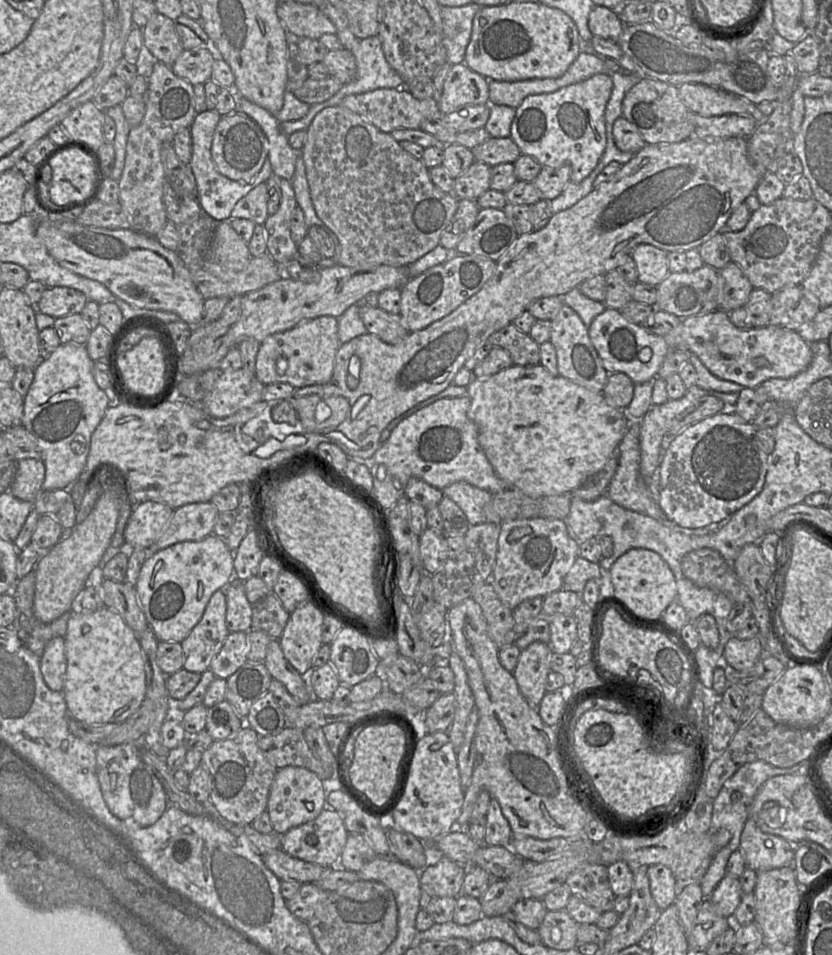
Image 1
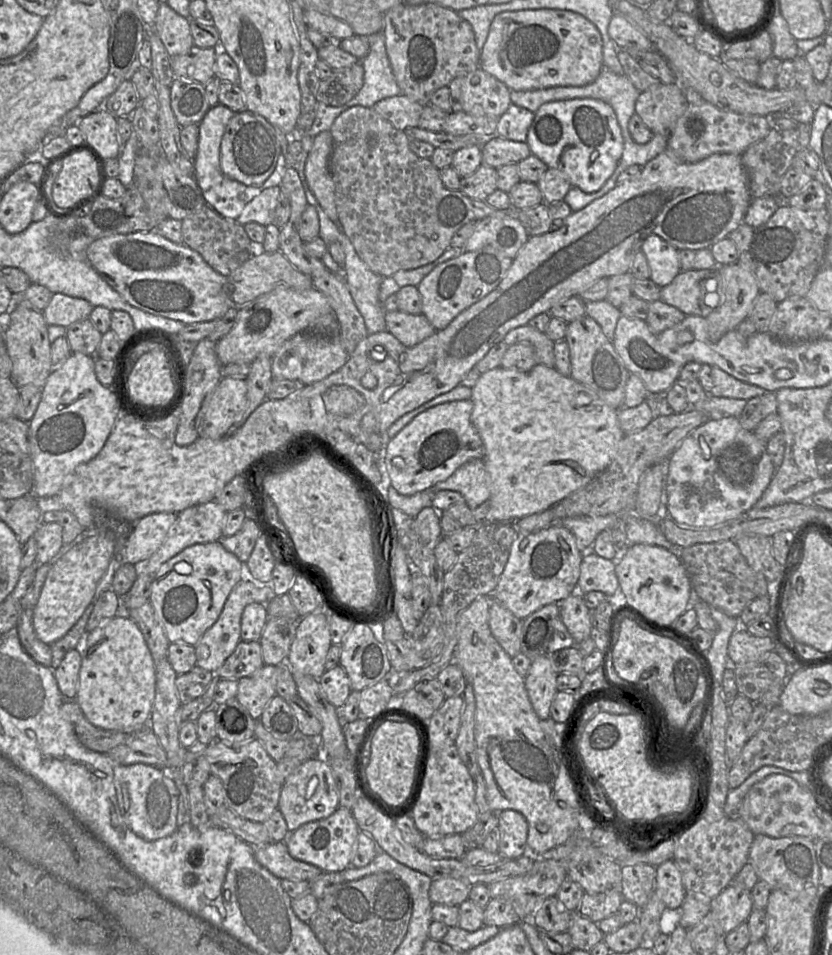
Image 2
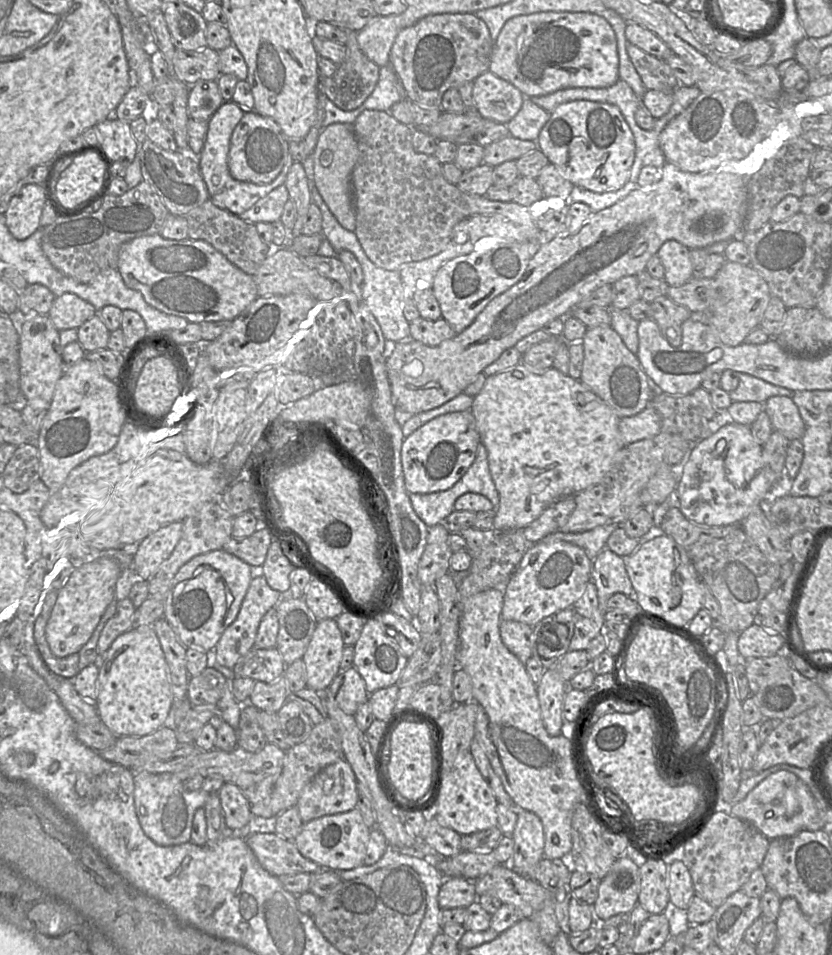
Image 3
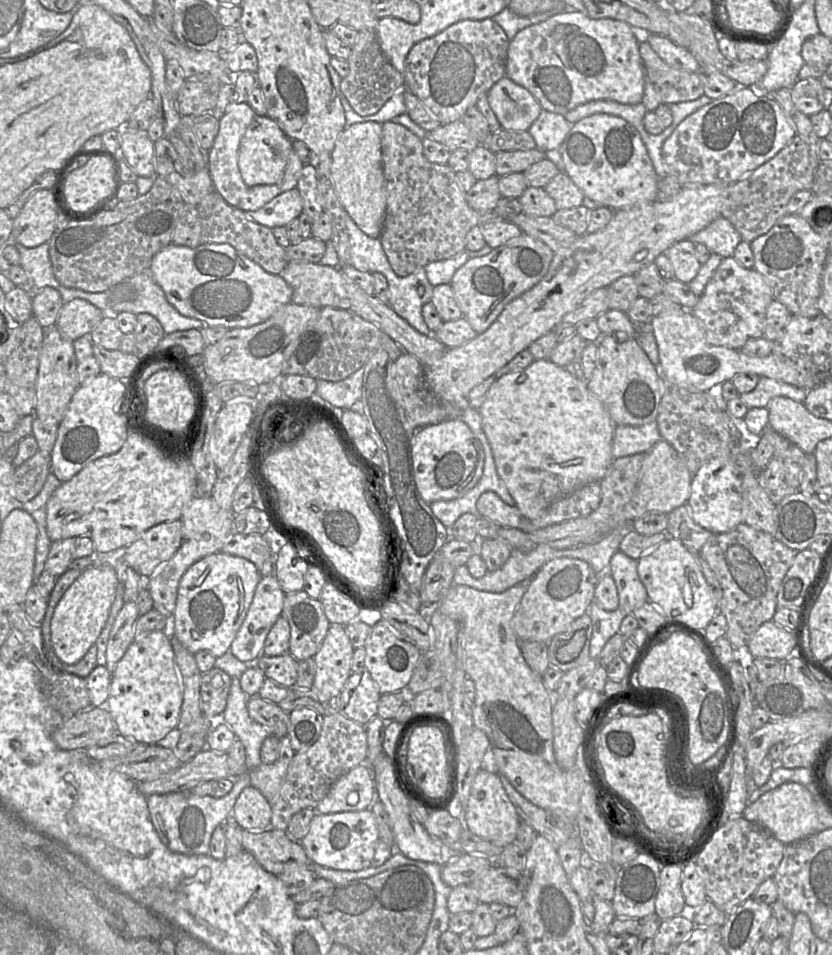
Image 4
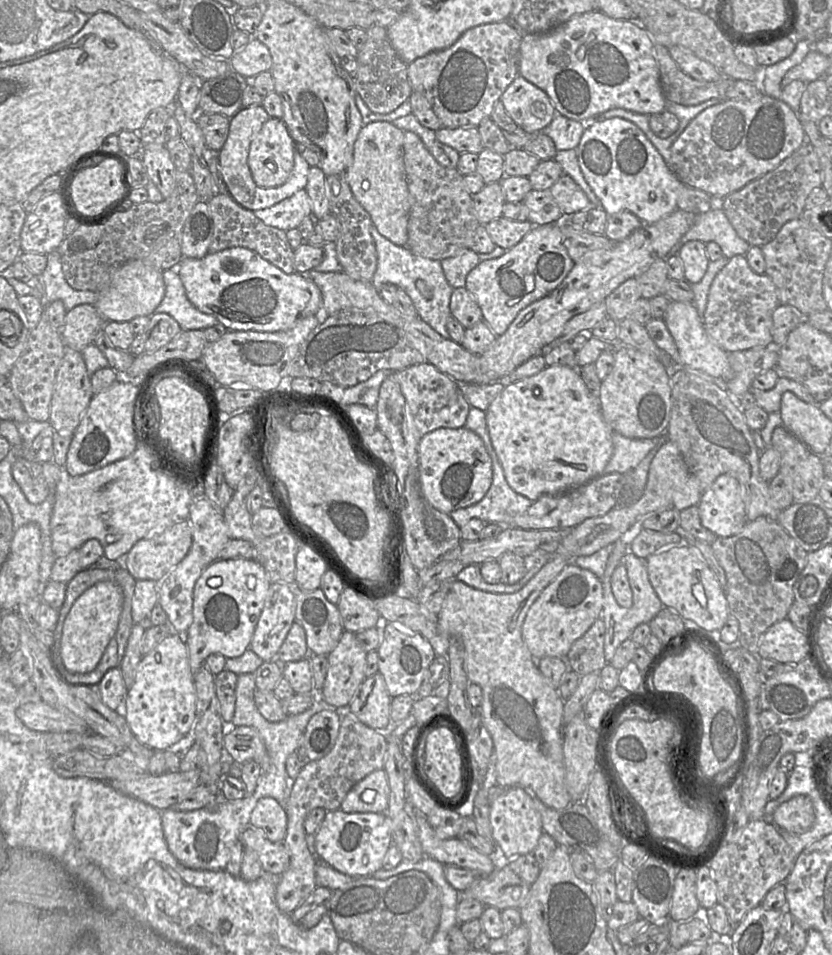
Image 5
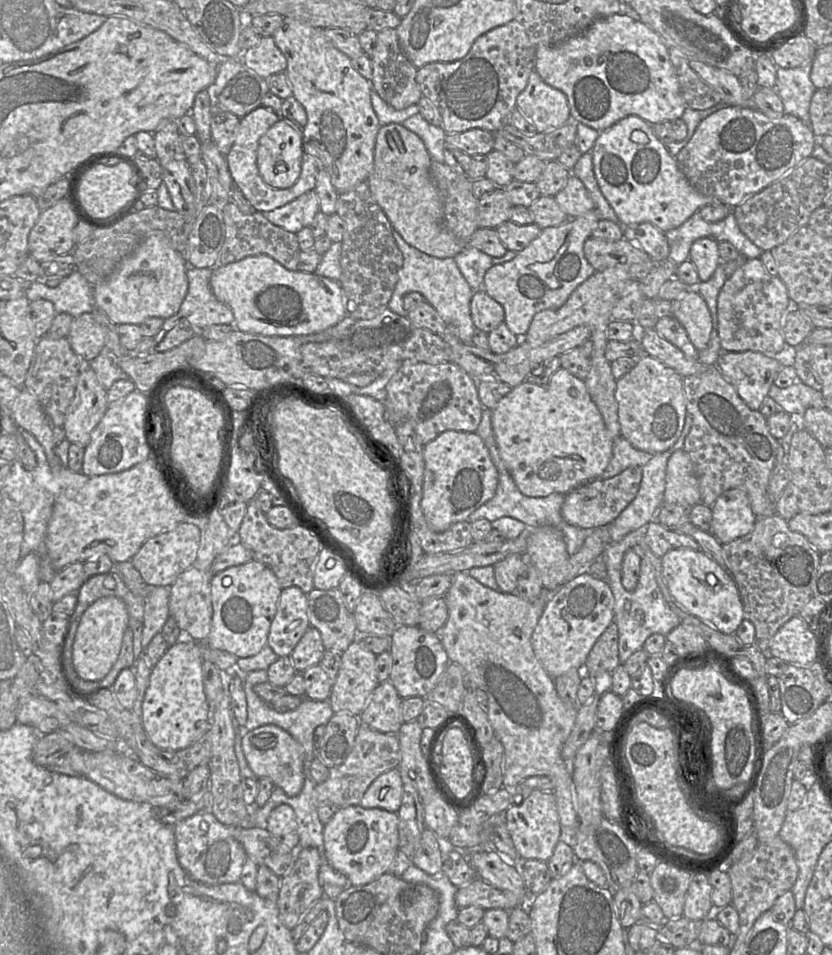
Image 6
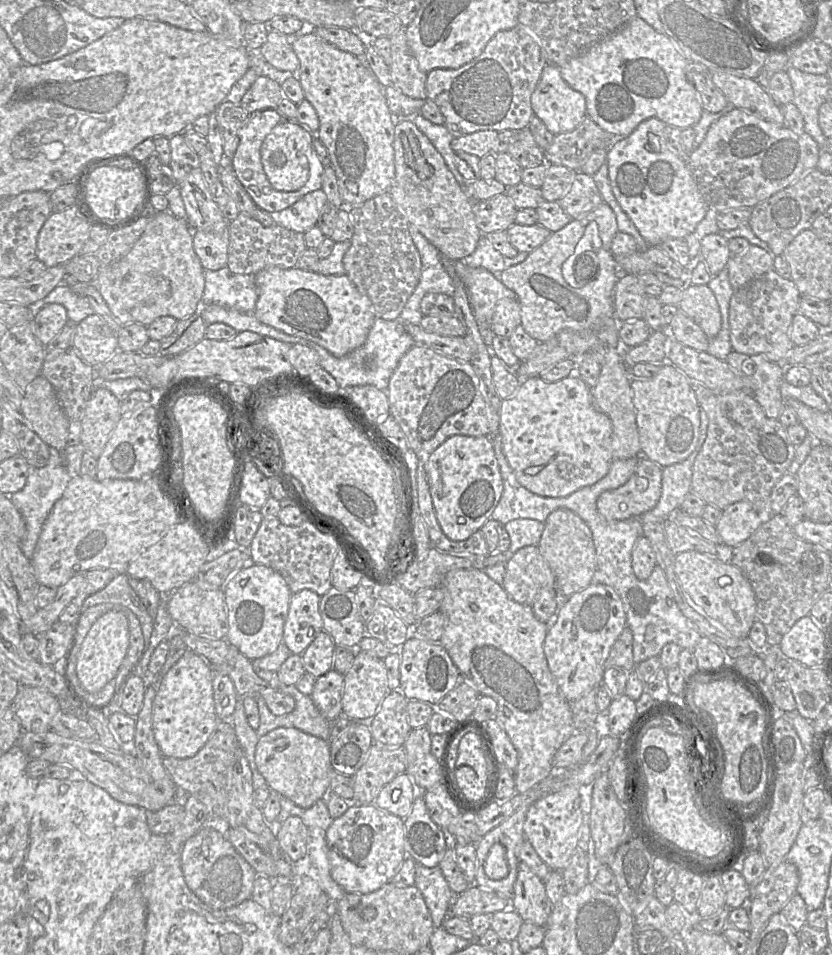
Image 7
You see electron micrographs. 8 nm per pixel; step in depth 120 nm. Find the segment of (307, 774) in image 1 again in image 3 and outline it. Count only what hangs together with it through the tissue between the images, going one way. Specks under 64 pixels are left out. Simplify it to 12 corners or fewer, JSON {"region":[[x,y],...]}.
{"region":[[345,759],[302,790],[304,823],[356,808],[356,776]]}

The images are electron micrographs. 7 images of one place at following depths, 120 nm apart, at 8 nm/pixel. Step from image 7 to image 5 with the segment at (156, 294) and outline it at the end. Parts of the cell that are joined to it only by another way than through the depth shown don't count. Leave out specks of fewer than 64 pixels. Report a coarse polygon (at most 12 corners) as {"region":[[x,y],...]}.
{"region":[[141,260],[115,271],[93,306],[104,322],[154,314],[163,271]]}

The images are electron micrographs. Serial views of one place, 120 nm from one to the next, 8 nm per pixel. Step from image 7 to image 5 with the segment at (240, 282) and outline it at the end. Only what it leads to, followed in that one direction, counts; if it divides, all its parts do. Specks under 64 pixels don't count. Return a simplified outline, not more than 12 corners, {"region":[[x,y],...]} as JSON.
{"region":[[177,267],[163,271],[165,295],[155,313],[182,331],[205,330],[218,320],[187,298]]}

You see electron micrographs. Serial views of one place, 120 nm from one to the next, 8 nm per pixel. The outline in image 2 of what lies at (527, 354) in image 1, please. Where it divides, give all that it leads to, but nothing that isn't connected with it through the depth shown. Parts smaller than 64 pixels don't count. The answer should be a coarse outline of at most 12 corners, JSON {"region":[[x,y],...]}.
{"region":[[529,326],[509,331],[508,346],[528,342],[537,364],[555,368],[554,344]]}

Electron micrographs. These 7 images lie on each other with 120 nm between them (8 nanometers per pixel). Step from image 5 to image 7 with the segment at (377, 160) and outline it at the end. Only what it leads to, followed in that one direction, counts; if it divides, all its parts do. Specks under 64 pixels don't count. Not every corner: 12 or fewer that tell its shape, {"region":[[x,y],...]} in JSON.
{"region":[[396,124],[388,193],[441,257],[482,234],[441,154]]}

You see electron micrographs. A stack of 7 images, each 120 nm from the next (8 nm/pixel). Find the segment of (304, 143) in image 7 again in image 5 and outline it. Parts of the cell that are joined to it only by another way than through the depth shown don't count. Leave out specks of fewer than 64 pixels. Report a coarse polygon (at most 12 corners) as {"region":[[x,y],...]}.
{"region":[[270,117],[250,144],[248,165],[261,188],[284,184],[296,143]]}

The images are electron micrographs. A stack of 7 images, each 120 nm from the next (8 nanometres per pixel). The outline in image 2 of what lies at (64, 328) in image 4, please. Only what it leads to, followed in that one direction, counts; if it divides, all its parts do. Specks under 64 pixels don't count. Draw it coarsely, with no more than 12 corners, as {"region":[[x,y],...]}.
{"region":[[53,293],[42,313],[48,325],[89,318],[85,299]]}

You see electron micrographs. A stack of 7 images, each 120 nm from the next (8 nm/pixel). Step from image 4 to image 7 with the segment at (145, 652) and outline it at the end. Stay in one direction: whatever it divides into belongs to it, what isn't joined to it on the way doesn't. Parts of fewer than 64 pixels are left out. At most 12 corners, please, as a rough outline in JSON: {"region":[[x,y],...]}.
{"region":[[187,650],[163,675],[152,726],[163,756],[194,756],[218,717],[213,669]]}

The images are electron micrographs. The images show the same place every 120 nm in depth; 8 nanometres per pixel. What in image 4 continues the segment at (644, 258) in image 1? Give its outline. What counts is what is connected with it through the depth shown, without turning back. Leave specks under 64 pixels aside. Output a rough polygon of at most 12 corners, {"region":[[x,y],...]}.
{"region":[[682,240],[665,251],[674,279],[689,284],[701,263],[695,244]]}

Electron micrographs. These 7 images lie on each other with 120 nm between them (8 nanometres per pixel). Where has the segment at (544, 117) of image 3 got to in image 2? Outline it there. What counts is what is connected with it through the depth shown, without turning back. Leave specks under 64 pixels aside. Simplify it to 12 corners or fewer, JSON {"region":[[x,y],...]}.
{"region":[[511,104],[496,135],[525,142],[534,112]]}

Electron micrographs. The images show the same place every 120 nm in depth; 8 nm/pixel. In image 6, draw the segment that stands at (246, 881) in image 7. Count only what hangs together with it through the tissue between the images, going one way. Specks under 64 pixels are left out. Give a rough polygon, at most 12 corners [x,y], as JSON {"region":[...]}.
{"region":[[211,812],[173,826],[178,861],[206,885],[240,882],[247,856]]}

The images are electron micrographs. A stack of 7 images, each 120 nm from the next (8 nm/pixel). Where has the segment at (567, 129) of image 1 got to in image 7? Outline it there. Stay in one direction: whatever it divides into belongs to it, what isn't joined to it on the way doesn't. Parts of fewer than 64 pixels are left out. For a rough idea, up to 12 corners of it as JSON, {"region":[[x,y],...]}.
{"region":[[642,121],[606,161],[650,246],[685,239],[710,207],[666,126]]}

